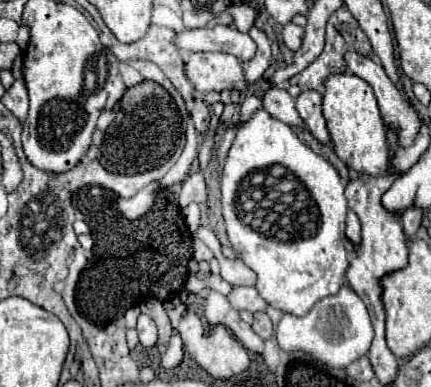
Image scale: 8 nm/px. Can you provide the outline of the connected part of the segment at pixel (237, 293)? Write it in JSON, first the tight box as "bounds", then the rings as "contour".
{"bounds":[227,286,267,312],"contour":[[[239,286],[233,288],[233,292],[227,296],[229,304],[235,310],[249,310],[249,312],[259,312],[267,308],[267,302],[259,296],[257,288],[249,288],[249,286]]]}

